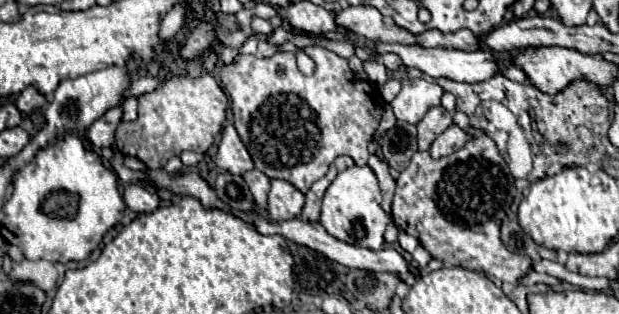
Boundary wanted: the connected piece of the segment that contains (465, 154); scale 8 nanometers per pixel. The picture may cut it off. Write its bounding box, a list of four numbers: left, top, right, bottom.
[393,127,533,283]

